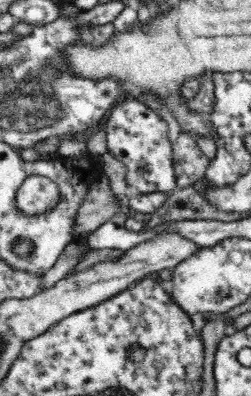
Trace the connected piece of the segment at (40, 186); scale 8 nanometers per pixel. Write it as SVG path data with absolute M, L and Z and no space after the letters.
M30 177L18 191L16 205L24 215L38 215L50 211L60 201L60 189L46 177Z

